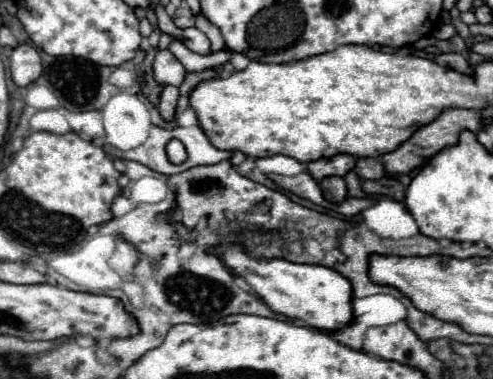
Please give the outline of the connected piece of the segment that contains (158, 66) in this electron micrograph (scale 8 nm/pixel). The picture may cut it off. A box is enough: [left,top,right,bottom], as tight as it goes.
[153,49,187,87]

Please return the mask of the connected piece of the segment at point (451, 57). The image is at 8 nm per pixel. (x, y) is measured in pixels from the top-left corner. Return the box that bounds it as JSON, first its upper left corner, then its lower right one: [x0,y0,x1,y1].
[435,53,473,75]

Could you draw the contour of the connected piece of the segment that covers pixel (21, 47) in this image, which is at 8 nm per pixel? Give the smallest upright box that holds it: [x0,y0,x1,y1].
[9,43,43,87]

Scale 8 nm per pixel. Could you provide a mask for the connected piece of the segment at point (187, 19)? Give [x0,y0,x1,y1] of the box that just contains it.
[175,5,195,29]

